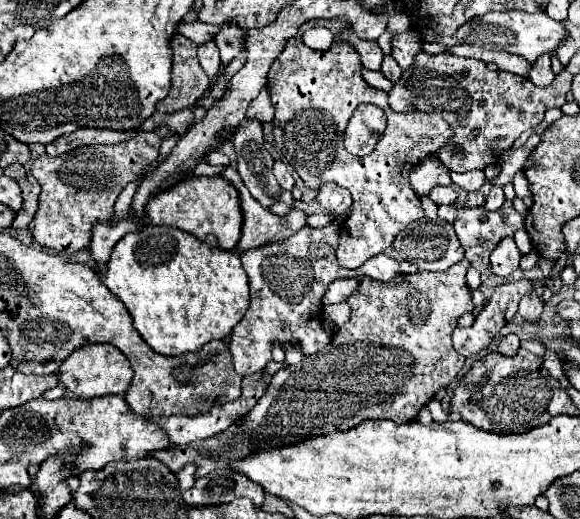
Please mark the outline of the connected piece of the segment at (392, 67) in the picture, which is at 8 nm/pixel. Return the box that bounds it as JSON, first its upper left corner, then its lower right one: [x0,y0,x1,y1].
[381,54,401,82]

